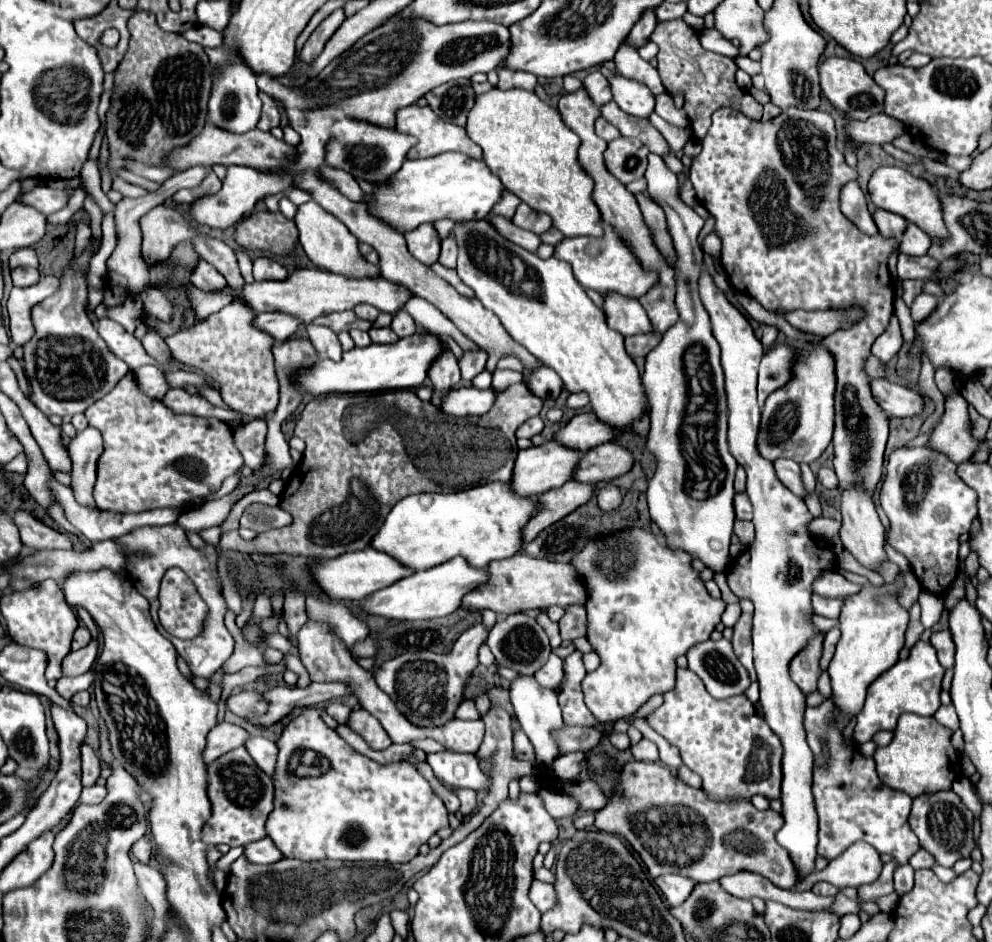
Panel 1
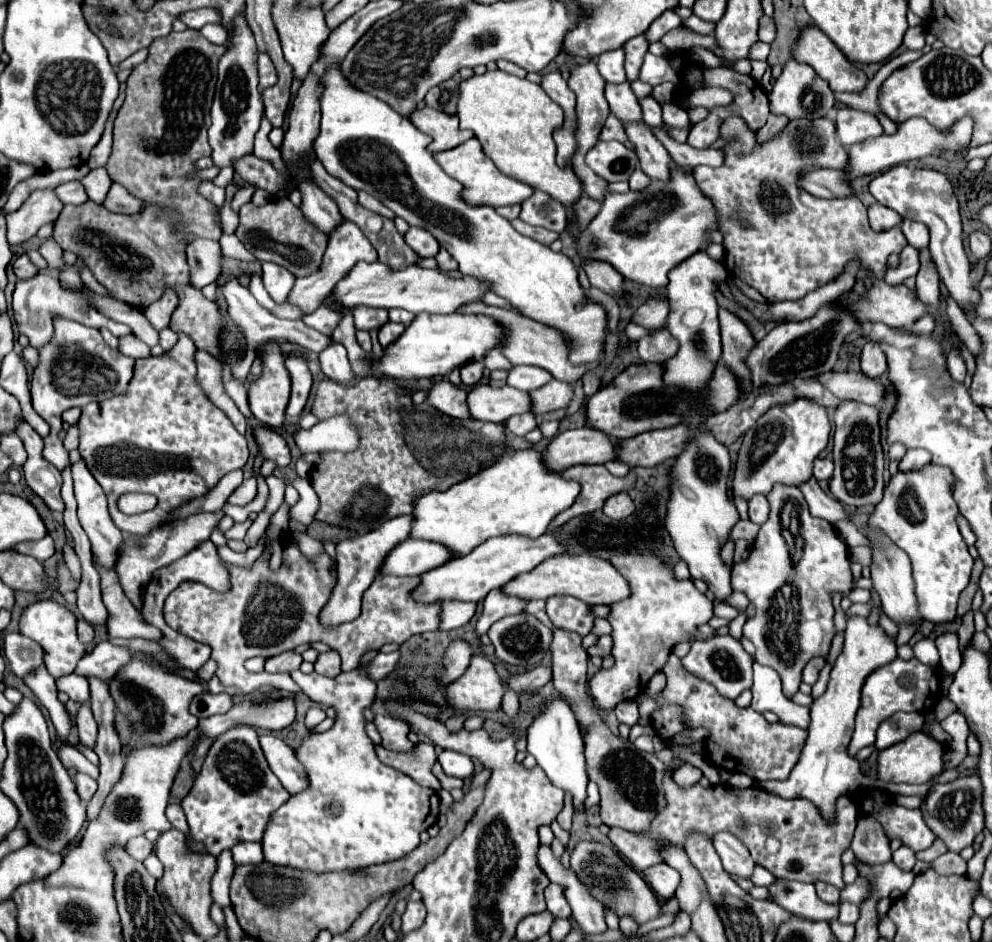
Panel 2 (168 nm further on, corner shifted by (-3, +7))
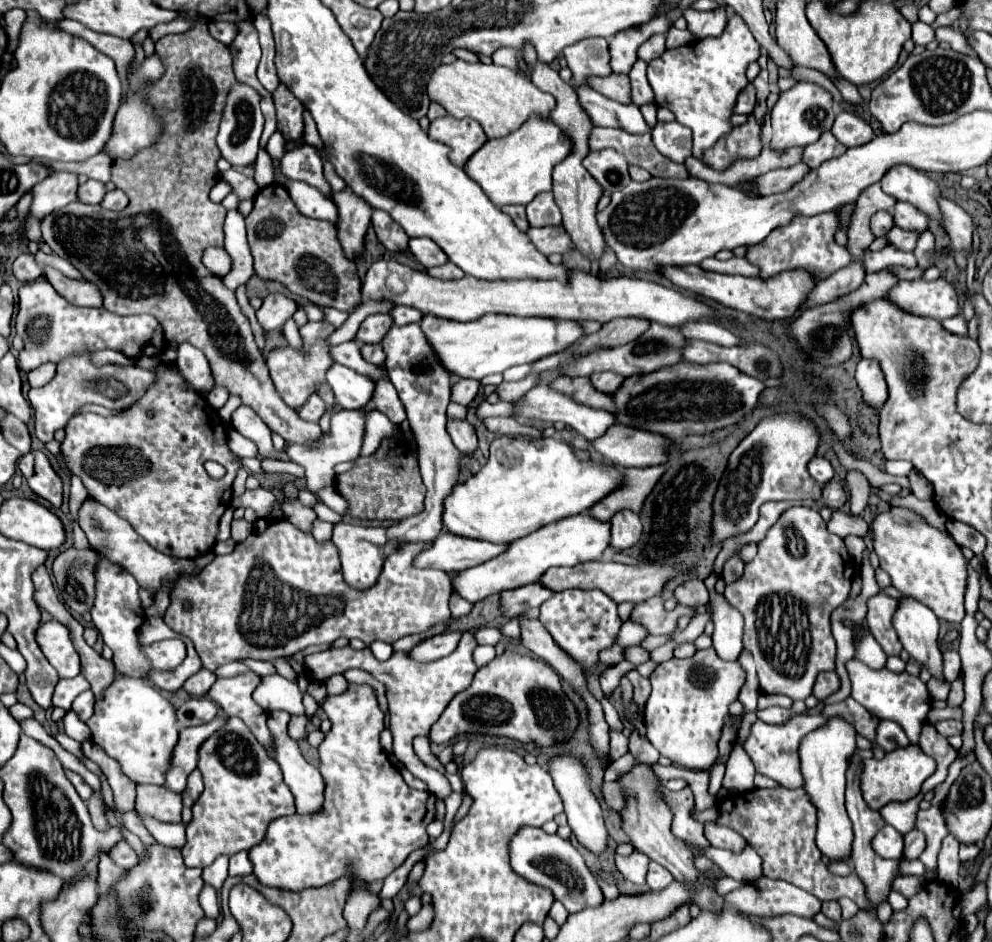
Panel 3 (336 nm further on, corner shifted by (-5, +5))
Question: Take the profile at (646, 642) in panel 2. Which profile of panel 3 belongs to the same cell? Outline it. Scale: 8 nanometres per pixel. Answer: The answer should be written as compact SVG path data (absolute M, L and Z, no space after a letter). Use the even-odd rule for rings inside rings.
M651 597L645 603L639 603L633 609L631 619L635 623L641 623L651 635L667 635L673 633L677 627L677 619L681 615L689 615L693 617L693 607L685 607L685 605L677 605L673 611L665 611L663 609L663 599L661 597Z

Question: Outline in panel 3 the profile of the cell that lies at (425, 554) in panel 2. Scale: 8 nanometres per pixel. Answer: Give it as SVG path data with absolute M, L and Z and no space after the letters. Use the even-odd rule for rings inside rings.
M439 535L429 549L417 555L415 567L437 567L439 571L463 571L463 567L445 565L479 565L487 559L501 555L509 545L499 543L479 543L479 539L459 539L457 535Z

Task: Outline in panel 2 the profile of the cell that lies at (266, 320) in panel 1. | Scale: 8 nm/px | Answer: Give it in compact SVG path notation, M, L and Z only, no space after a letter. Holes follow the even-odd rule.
M343 221L339 229L333 231L333 235L329 237L329 245L327 245L327 251L323 255L323 261L321 261L321 269L309 277L301 277L295 281L289 297L287 297L287 303L291 305L297 305L303 315L309 315L313 313L319 305L323 305L325 297L331 293L331 289L335 287L337 281L341 281L347 271L357 263L357 261L367 261L367 263L373 263L377 261L377 251L375 247L369 243L369 239L361 233L361 229L351 223L351 221Z

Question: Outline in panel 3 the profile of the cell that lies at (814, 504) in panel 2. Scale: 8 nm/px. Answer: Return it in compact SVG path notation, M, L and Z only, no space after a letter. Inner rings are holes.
M835 511L833 519L827 523L829 531L847 537L847 535L857 535L857 537L867 537L869 535L869 523L863 517L853 517L843 511Z

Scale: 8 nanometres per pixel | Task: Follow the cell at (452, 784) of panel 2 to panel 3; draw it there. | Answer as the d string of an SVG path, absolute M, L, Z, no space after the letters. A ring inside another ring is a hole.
M415 737L415 739L413 739L413 749L415 749L417 757L419 757L425 765L429 765L429 767L445 773L445 767L443 767L443 765L435 759L435 755L431 753L431 743L429 743L427 737Z

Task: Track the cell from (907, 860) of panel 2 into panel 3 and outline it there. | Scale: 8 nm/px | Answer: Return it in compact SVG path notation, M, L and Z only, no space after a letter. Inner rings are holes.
M911 829L905 835L905 859L917 859L925 849L925 835L919 829Z

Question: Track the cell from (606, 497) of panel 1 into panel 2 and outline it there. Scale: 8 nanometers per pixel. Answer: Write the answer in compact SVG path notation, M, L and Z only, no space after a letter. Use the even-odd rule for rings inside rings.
M615 493L615 497L609 497L609 501L605 501L605 505L603 505L603 513L615 521L627 519L633 511L635 511L635 507L627 493Z

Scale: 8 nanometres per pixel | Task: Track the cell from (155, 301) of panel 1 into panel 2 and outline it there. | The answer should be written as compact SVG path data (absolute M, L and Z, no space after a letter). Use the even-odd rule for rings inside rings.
M185 333L177 335L179 341L165 355L135 361L133 379L129 381L129 389L121 397L89 403L87 407L83 407L79 419L79 429L81 429L79 453L107 495L109 515L113 523L125 533L147 535L147 531L135 531L135 529L153 529L163 525L175 507L179 507L187 499L205 495L209 489L217 485L217 481L225 473L243 467L249 457L247 439L241 433L237 433L237 429L231 425L225 413L221 413L221 409L209 403L209 399L203 395L201 387L195 381L197 363L193 361L193 357L197 347L193 345L193 339L187 337ZM129 491L155 495L157 507L141 515L123 515L117 509L117 497Z

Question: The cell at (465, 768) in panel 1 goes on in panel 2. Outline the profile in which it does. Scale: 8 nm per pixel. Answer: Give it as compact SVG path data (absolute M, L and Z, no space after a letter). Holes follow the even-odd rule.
M441 751L437 761L441 763L445 775L455 775L459 779L467 779L473 775L473 759L469 759L469 755L457 751Z

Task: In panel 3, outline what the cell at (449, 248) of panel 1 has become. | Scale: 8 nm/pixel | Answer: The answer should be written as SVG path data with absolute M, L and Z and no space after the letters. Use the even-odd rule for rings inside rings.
M445 263L443 267L433 267L429 269L429 275L431 277L437 277L437 279L461 279L465 273L459 271L459 267L455 267L455 263Z

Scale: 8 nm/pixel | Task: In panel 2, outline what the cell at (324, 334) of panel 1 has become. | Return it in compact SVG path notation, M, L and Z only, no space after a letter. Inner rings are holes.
M331 341L331 345L325 351L321 351L319 361L321 361L321 369L327 377L331 377L335 381L353 379L353 371L351 371L349 359L347 359L347 351L341 343Z

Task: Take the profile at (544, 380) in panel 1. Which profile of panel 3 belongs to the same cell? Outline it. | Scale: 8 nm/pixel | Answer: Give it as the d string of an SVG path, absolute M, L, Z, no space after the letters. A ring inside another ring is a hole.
M529 375L529 377L525 377L523 381L517 381L517 383L507 383L507 381L503 381L497 389L495 389L495 393L499 395L499 399L501 401L507 401L507 403L515 403L515 401L519 401L531 387L535 387L537 385L537 375Z

